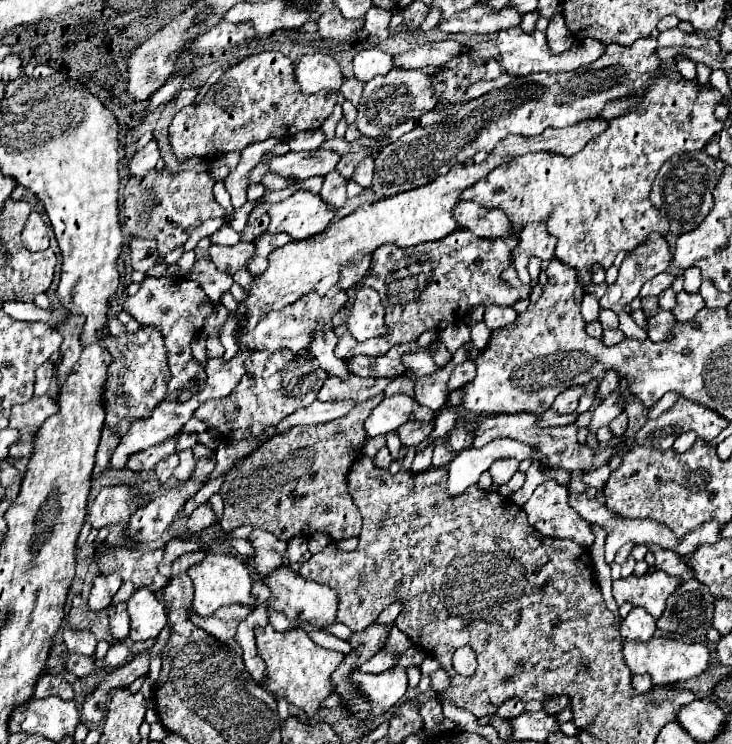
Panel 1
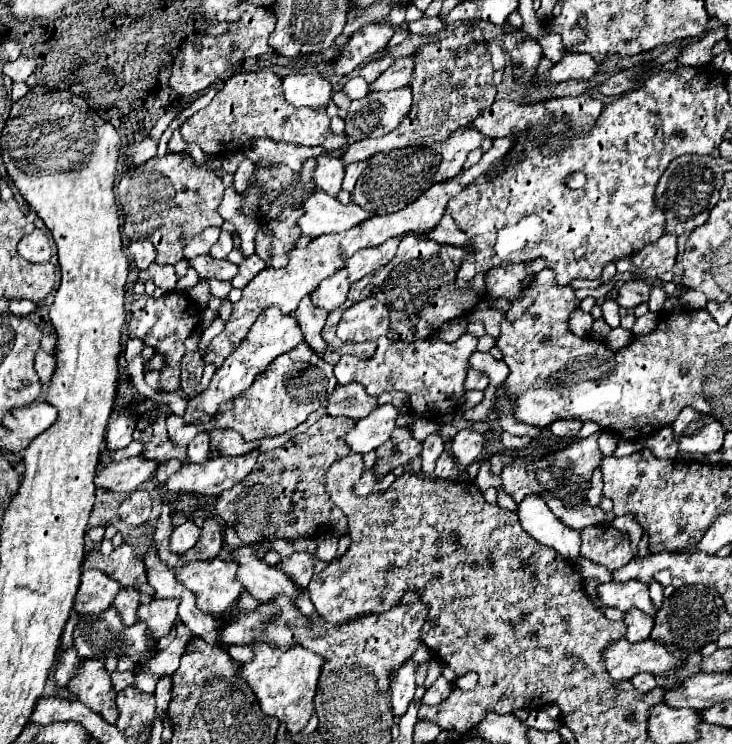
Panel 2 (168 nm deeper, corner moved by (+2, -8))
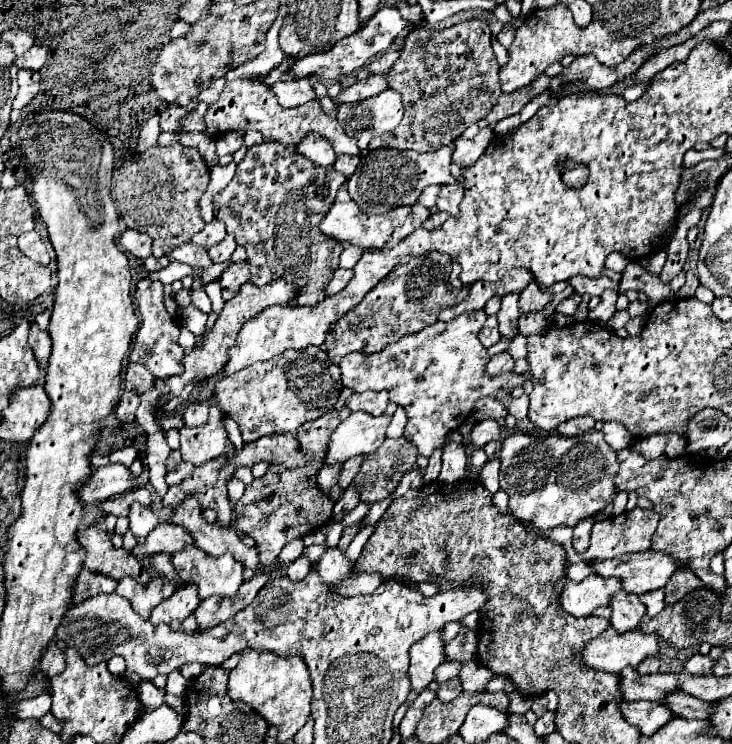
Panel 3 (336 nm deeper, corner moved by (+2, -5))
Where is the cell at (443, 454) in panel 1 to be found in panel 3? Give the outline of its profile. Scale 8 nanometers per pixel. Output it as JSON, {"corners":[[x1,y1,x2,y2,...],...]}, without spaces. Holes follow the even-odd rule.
{"corners":[[448,442,444,446,444,456,442,456,442,472,440,472,440,482,452,484,458,482,466,476,466,466,468,466,468,456,464,444]]}

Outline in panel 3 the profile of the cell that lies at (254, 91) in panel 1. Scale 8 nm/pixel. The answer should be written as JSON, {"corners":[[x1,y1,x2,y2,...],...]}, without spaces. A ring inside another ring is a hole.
{"corners":[[232,80,232,82,226,82,220,98,214,104,208,106,208,112,206,112,204,120,206,120,206,126,208,126,206,136,210,136,210,138,218,138,224,132,258,130,264,138,296,146,306,134,316,132,316,134,326,136,332,142,336,154,360,156,360,148,356,146,356,138,346,136,342,126,338,124,338,120,326,116,326,112,320,108,318,100,312,100,312,102,308,102,304,106,296,106,296,108,282,108,282,106,278,106,270,88,260,80]]}

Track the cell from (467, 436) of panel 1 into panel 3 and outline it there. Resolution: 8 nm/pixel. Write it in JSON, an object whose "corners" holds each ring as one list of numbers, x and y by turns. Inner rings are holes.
{"corners":[[482,420,472,430,472,446,474,448,482,448,488,442,498,440,498,438,500,438,500,426,496,420]]}

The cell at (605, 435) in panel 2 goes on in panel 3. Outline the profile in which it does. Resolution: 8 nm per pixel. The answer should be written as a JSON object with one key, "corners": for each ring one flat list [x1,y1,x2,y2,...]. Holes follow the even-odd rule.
{"corners":[[604,424,602,428,604,432,604,440,614,448,614,450,622,450,632,446,634,438,628,434,628,430,624,430,622,424]]}

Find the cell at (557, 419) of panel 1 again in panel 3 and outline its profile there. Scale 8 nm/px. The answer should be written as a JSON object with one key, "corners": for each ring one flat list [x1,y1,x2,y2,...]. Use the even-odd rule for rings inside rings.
{"corners":[[500,394,498,396,500,402,506,402,508,404,508,412,516,418,516,420,524,420,526,414,528,414,528,396,520,396,520,398,510,398,510,394]]}

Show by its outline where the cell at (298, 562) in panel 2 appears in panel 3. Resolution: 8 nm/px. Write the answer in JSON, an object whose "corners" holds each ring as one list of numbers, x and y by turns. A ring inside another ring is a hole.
{"corners":[[330,548,314,566,328,586,336,586,340,596,372,594,384,582,380,574,356,572,354,562,348,560,340,548]]}

